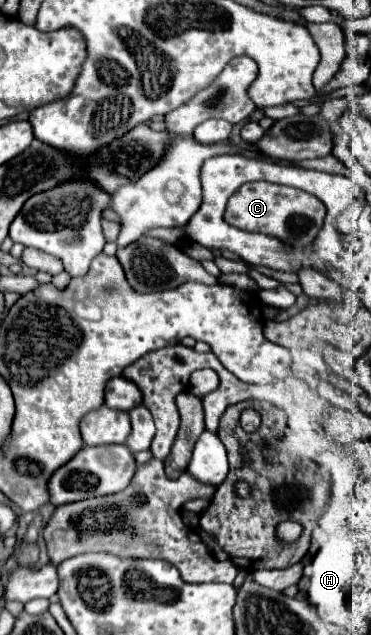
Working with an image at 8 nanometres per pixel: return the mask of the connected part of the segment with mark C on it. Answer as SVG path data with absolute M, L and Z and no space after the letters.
M246 182L230 196L224 212L224 220L240 230L260 232L278 238L280 242L286 242L288 246L306 248L312 246L314 238L318 236L324 224L324 214L326 214L324 204L304 190L270 184L270 182Z

